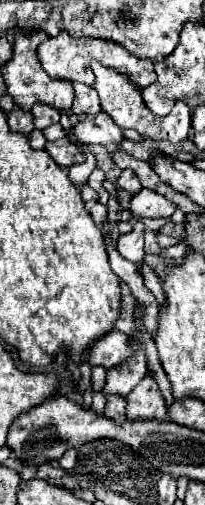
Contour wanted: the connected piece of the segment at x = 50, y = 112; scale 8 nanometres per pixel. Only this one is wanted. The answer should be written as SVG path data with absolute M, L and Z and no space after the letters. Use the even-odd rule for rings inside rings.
M38 104L32 112L34 112L34 126L40 130L44 130L50 124L58 124L60 120L60 112L56 112L54 108L42 106L42 104Z

